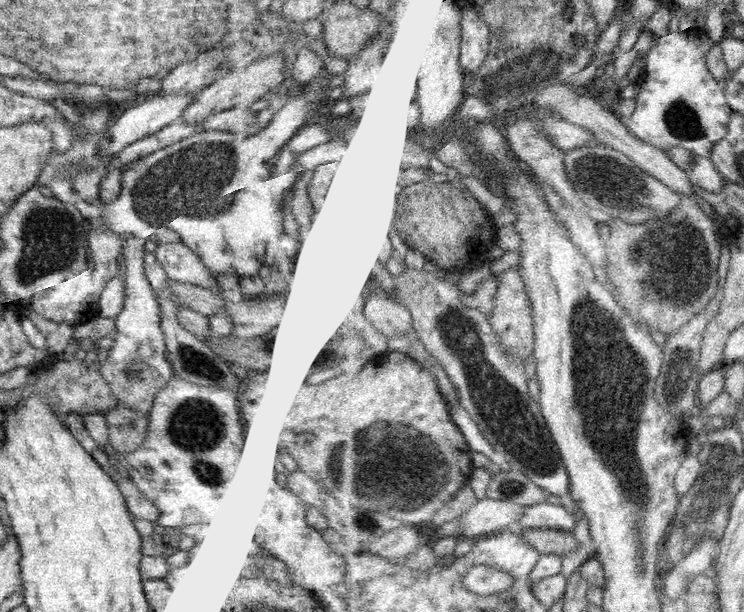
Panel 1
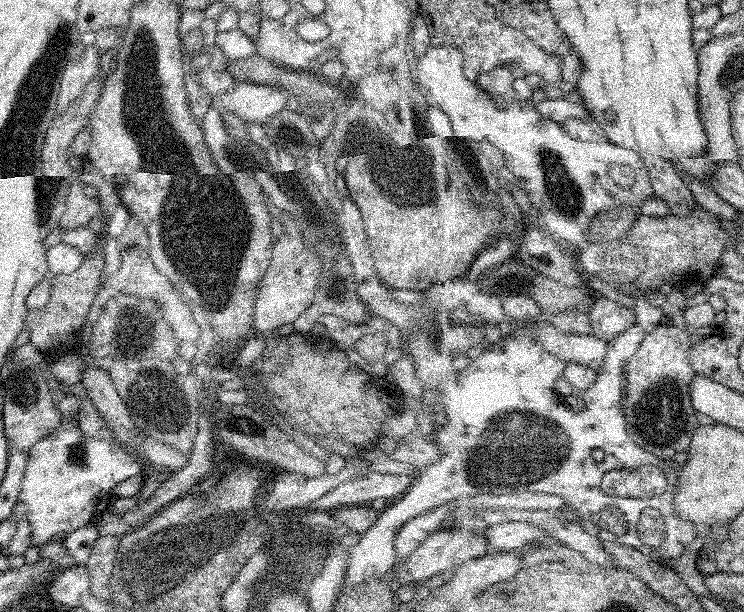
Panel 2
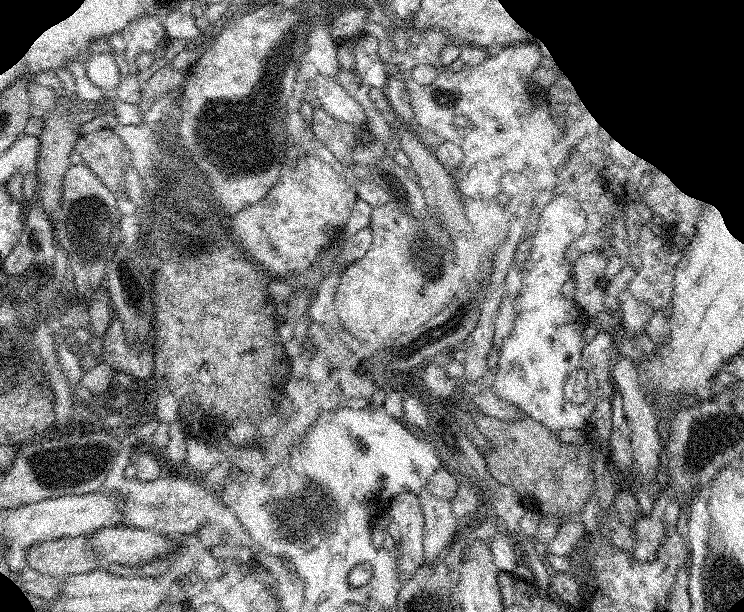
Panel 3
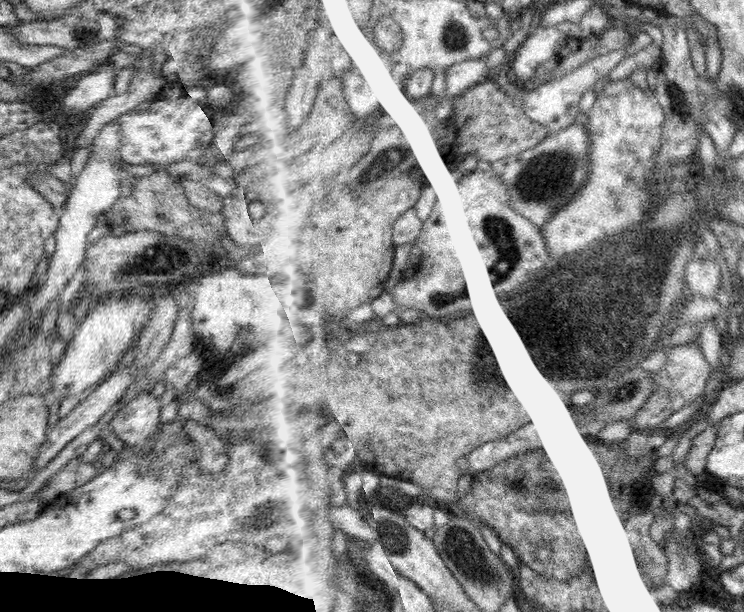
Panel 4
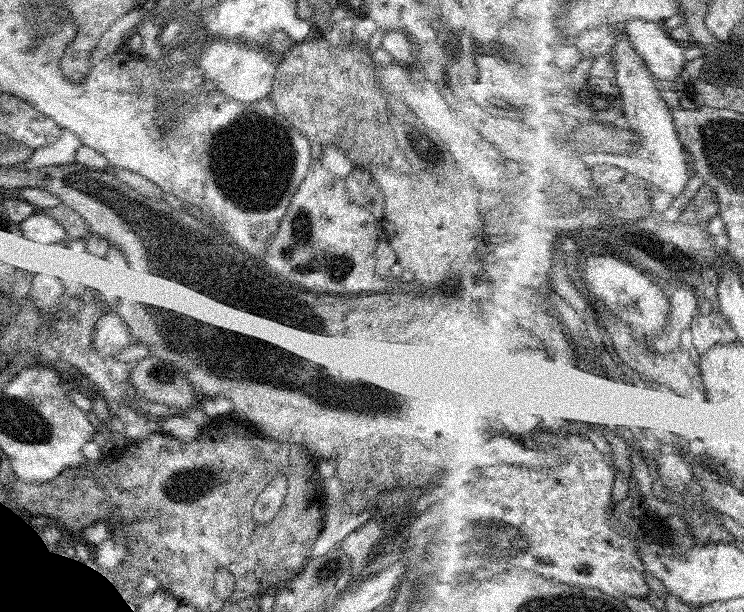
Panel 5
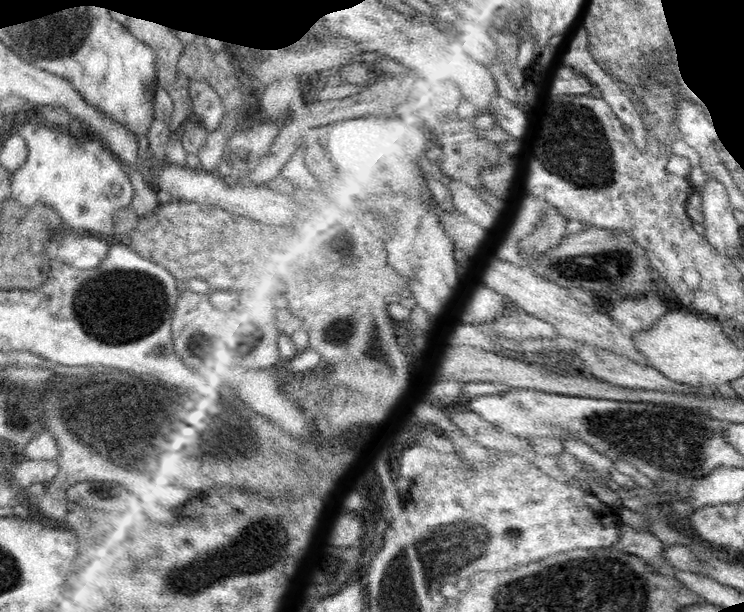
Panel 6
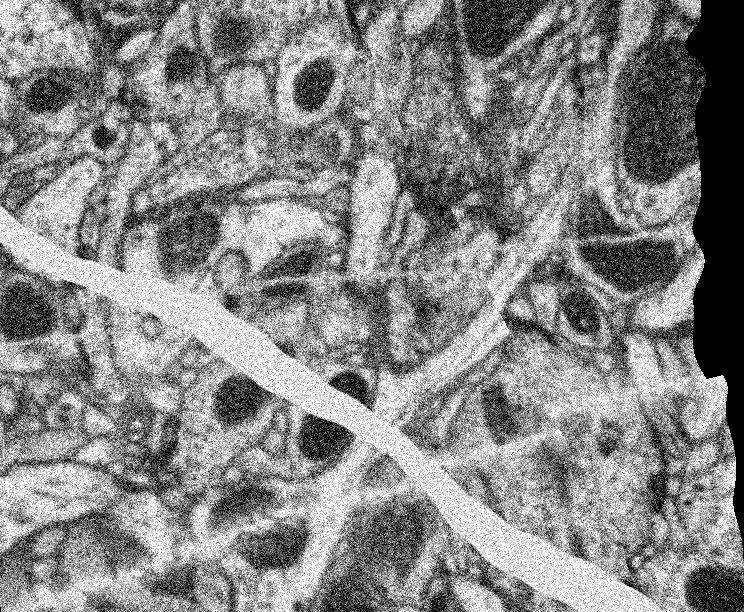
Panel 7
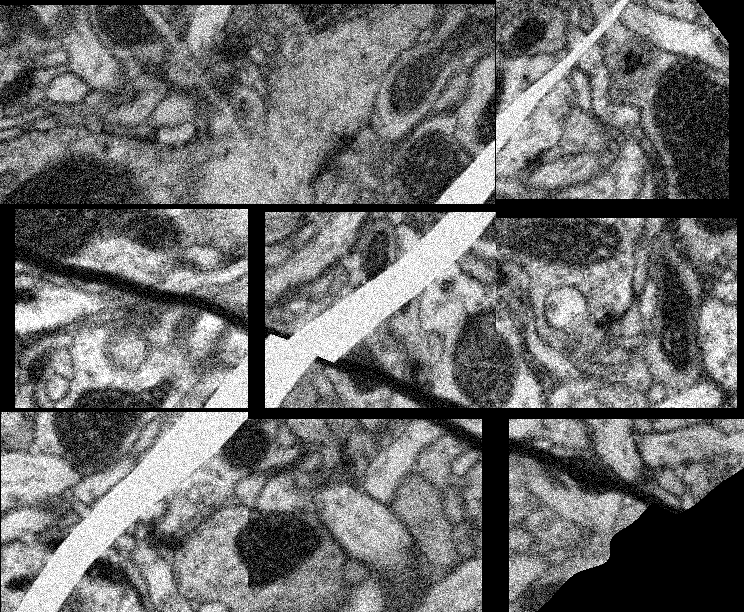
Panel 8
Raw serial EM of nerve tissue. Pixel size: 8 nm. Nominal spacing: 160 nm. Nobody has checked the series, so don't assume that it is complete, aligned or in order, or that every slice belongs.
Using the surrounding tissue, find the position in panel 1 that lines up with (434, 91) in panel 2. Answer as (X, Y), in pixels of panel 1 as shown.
(312, 540)

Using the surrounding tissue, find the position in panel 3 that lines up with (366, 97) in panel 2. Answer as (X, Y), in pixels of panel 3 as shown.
(466, 194)

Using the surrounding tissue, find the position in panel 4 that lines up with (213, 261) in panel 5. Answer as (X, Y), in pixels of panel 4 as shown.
(593, 273)

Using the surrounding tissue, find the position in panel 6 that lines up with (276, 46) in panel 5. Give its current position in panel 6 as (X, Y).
(105, 214)

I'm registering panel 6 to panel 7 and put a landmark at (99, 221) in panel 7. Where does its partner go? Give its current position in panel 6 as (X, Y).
(406, 82)

